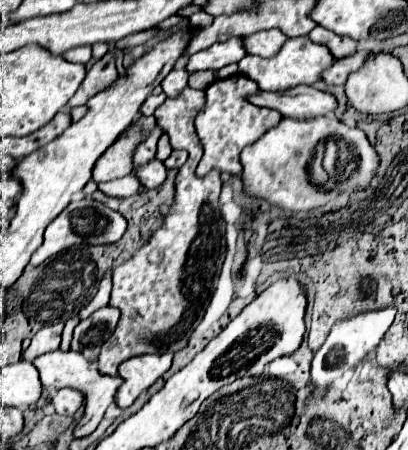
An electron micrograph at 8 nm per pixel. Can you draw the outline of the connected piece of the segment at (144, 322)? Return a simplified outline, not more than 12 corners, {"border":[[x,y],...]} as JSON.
{"border":[[186,87],[156,123],[188,161],[148,243],[114,269],[120,321],[100,375],[144,353],[180,351],[226,257],[220,173]]}

